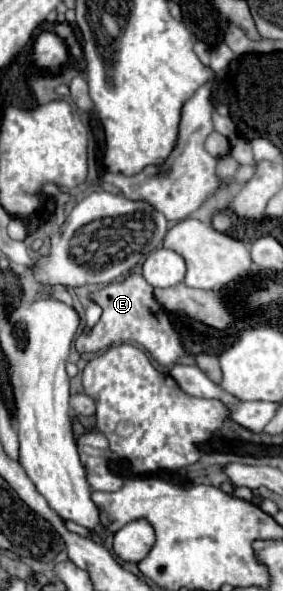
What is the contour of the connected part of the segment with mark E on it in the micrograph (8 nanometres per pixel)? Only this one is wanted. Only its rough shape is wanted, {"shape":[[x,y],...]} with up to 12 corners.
{"shape":[[140,274],[88,298],[102,308],[78,352],[130,342],[162,366],[184,354],[180,334]]}

